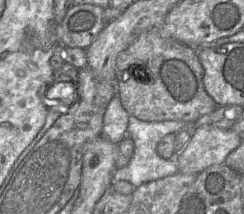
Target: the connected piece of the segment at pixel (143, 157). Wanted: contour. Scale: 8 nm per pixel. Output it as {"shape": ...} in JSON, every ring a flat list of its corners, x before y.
{"shape":[[129,116,128,119,128,127,127,127,127,135,129,136,129,138,131,138,134,142,134,151,133,151,133,155,128,163,128,165,126,165,125,167,122,168,117,168,113,174,113,180,115,181,128,181,129,183,131,183,133,185,133,187,138,187,146,182,150,182,150,181,154,181,154,180,158,180,167,176,171,176,176,174,177,172,179,172,177,164,175,162,175,158,174,159,163,159,161,158,158,154,157,154,157,145,159,143,159,141,165,137,168,134,174,133,177,134,180,131,181,127,186,126,186,124,191,124,191,123,184,123,182,121,161,121,161,122,146,122,146,121,141,121,138,118,134,117,134,116]]}

